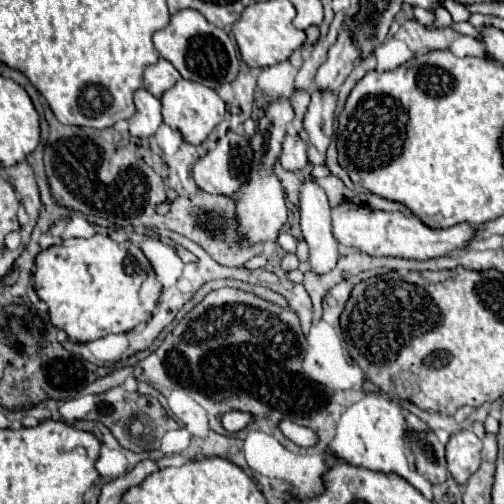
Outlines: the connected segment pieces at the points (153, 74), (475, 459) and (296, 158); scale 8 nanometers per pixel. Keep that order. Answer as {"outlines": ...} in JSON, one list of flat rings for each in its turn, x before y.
{"outlines":[[[159,58,157,64,145,68,143,86,145,86,155,98,161,98,161,94,163,94,165,90,169,90,179,78,181,78,181,74,175,70,175,66,173,66,169,60]],[[471,430,453,434,447,442,447,464,455,482,465,484,481,464,481,440]],[[287,134,283,140,283,150,281,150,281,166,285,170,301,170,307,166,307,144,297,136,297,134]]]}

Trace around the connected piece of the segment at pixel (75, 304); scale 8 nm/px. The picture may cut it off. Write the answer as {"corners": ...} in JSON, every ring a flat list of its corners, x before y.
{"corners":[[95,234,91,238,69,238,43,252,35,260,33,288,37,296,49,306,51,324,77,342,91,342,107,334,123,334,137,324,147,322,159,298,159,282,145,254,131,242,113,242,109,236]]}

